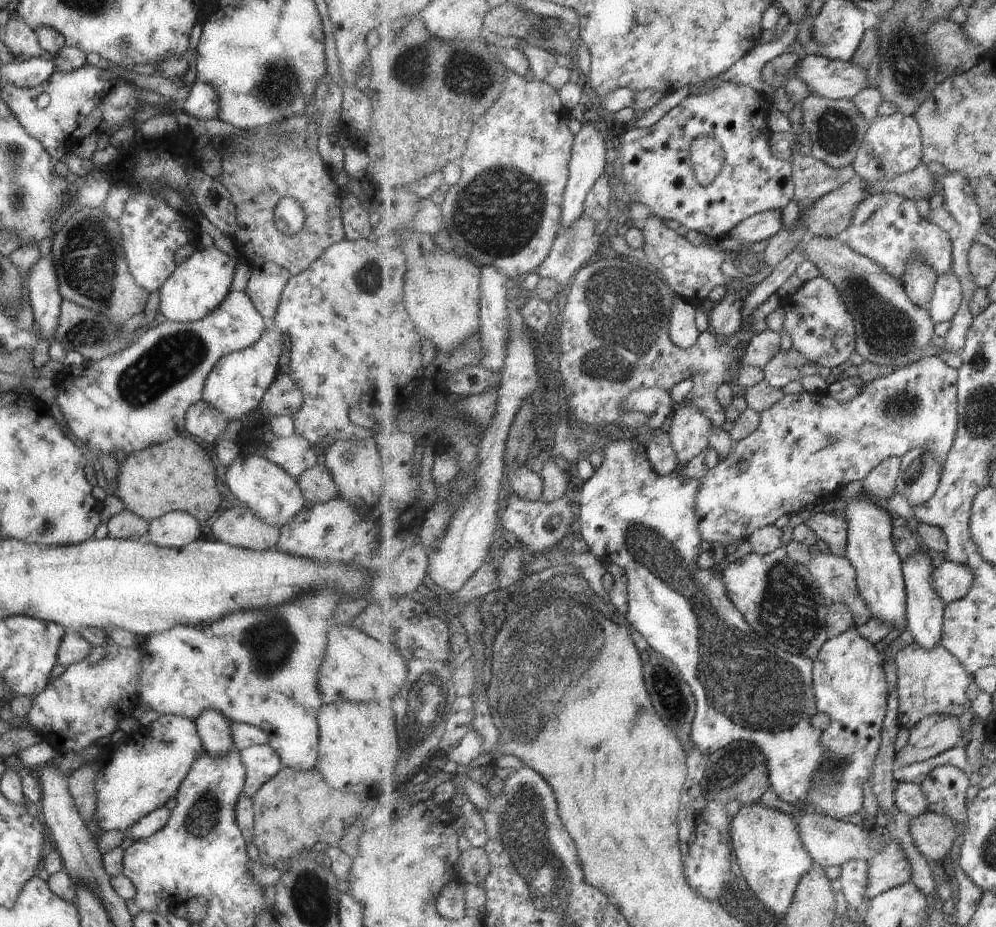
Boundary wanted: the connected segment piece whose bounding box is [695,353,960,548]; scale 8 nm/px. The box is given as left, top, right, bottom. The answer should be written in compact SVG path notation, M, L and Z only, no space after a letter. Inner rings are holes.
M930 354L923 360L915 364L896 369L893 373L886 377L877 378L866 384L864 391L851 402L839 402L835 400L828 392L825 394L814 394L804 391L798 395L785 395L781 402L778 402L773 408L764 410L761 414L760 425L747 438L738 442L734 451L726 458L718 461L717 465L701 480L700 492L696 500L696 513L700 520L700 531L702 537L713 546L722 545L723 548L729 546L731 542L739 540L747 540L756 530L773 525L783 514L793 516L799 510L811 506L811 504L825 504L827 501L836 499L845 488L846 484L851 484L853 480L865 480L877 465L891 457L901 457L907 454L915 447L926 446L934 457L942 464L942 468L946 463L949 451L952 449L956 432L960 424L960 415L958 414L958 369L950 367L939 354ZM743 461L748 462L748 468L743 471L740 464Z

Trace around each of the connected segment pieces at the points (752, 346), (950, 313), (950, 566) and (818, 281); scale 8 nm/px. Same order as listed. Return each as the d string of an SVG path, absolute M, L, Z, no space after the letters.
M767 329L751 338L741 362L764 369L779 351L781 351L779 332Z
M951 271L943 276L939 275L929 304L929 312L934 321L939 323L952 320L960 309L961 302L963 302L963 288L957 274Z
M947 559L935 568L932 577L945 604L965 598L976 582L976 574L967 565Z
M815 277L792 295L783 298L785 312L783 329L791 338L793 346L811 363L835 368L845 364L856 350L856 320L851 314L840 290L828 278Z

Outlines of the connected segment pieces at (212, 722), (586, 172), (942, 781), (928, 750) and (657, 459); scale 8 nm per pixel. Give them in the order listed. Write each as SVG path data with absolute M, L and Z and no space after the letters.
M203 709L202 713L194 718L197 734L199 735L202 750L212 757L221 757L232 749L230 737L230 720L215 709Z
M585 122L582 129L575 135L570 162L570 179L564 194L564 210L562 214L562 231L573 226L584 214L584 204L589 192L598 178L604 175L609 164L607 163L607 146L603 134L595 128L593 123Z
M942 765L929 772L920 783L928 796L929 810L943 813L960 824L963 820L968 820L967 771L952 765Z
M931 715L922 718L911 730L907 746L897 753L896 767L931 760L961 744L964 736L959 717Z
M655 430L646 450L648 459L660 475L668 475L677 470L680 460L673 448L670 431Z

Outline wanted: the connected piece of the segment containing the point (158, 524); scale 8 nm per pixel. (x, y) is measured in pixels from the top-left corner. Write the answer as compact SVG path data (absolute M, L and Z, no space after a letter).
M169 511L148 521L146 540L157 546L177 548L197 539L199 533L196 518L183 511Z

